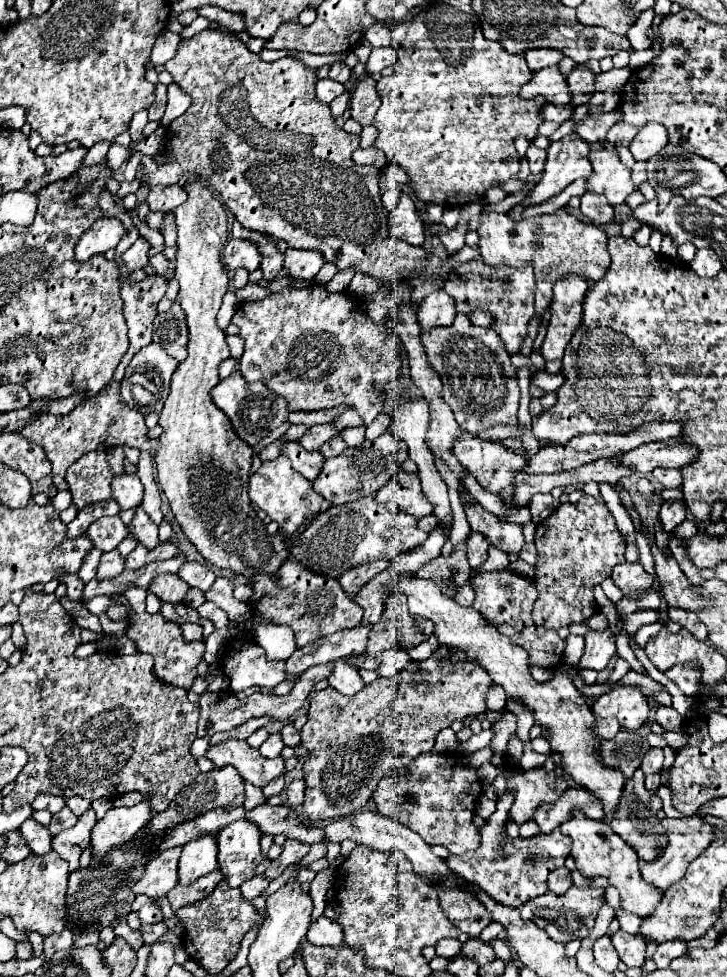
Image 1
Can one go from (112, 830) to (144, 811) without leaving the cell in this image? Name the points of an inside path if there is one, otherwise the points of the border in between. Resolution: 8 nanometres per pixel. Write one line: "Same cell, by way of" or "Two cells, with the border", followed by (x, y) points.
Same cell, by way of (122, 814)

